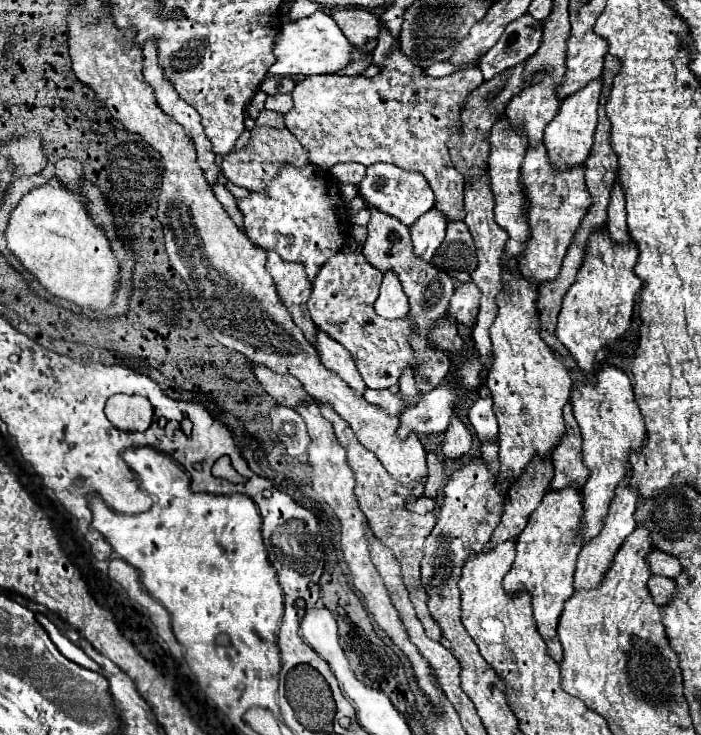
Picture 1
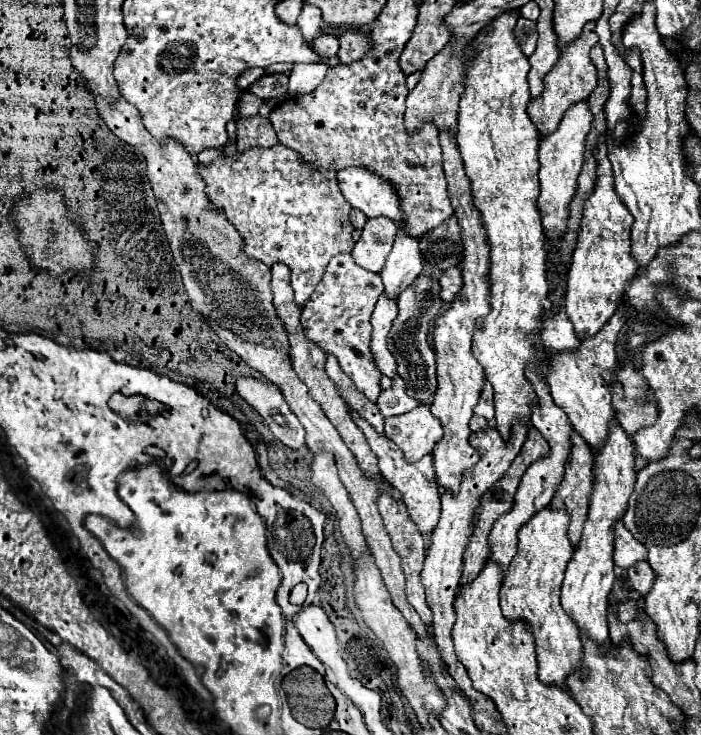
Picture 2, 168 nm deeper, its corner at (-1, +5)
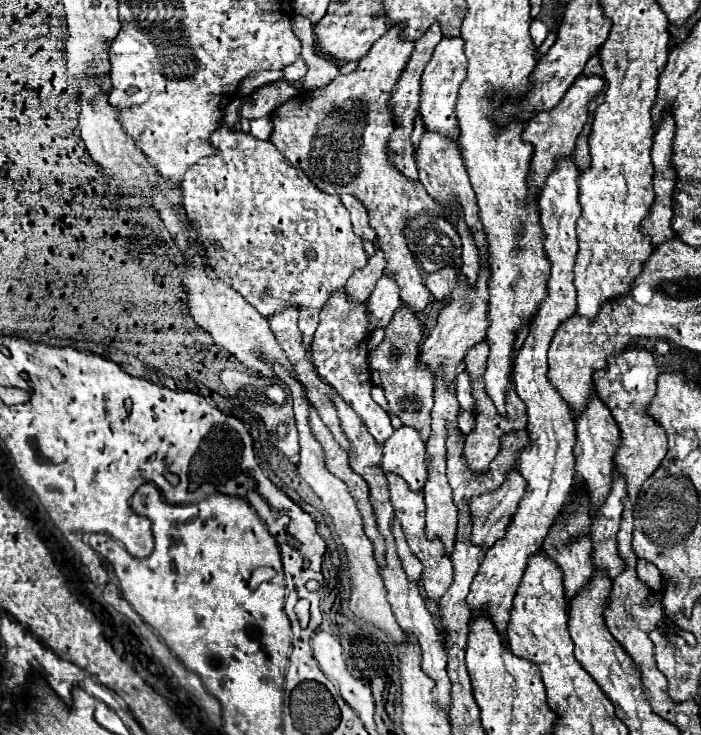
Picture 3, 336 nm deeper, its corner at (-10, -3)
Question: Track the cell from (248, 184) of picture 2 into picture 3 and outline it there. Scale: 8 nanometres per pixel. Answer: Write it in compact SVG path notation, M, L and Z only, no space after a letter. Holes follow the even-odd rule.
M226 127L218 129L214 135L212 135L212 145L216 145L220 149L220 153L216 157L204 157L200 159L196 165L192 165L184 179L182 179L182 187L184 187L184 207L186 207L186 213L188 217L198 225L198 231L200 231L200 239L204 241L206 245L206 255L208 255L208 263L210 267L214 269L216 277L220 277L222 281L230 283L262 317L272 317L276 311L280 311L286 303L290 305L296 305L300 307L300 319L298 319L298 327L304 335L304 347L306 351L310 351L310 343L312 343L312 335L316 331L316 325L318 325L318 313L320 309L324 307L324 303L328 301L330 293L334 293L336 289L340 289L348 277L362 269L368 261L366 257L366 251L362 247L362 239L352 231L352 223L350 223L350 217L348 217L348 211L342 207L340 203L340 195L328 195L324 191L320 191L308 177L302 169L290 165L286 161L286 157L270 143L270 141L260 141L252 135L246 135L242 131L230 131Z

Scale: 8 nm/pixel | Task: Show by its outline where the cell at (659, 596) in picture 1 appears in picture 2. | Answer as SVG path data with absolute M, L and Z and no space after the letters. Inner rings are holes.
M639 561L639 565L631 565L631 569L627 569L627 579L633 589L637 589L641 595L647 595L655 581L655 573L647 561Z

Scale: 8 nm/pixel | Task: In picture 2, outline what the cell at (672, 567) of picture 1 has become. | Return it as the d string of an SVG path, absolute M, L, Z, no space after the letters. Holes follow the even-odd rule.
M621 521L615 523L615 555L613 561L617 567L631 567L637 561L645 561L647 559L647 549L635 541L631 537L631 533L625 529L625 525Z

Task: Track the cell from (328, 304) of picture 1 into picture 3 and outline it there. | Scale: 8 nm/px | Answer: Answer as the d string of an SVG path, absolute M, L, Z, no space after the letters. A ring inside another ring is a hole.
M338 289L330 295L328 303L320 311L320 323L312 339L310 355L316 371L324 381L328 381L338 395L342 395L348 405L364 419L368 425L368 431L376 437L376 441L386 441L394 427L390 423L388 411L384 411L370 395L374 383L370 379L370 365L368 365L368 353L366 353L366 341L370 337L370 313L366 303L358 303L354 299L348 299L346 289Z

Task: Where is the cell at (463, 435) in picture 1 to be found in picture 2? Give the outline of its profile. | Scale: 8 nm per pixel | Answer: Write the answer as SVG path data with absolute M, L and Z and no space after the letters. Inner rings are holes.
M445 131L441 137L443 149L443 171L447 177L447 189L451 193L451 203L455 205L455 217L463 237L463 289L457 293L455 303L435 319L433 329L433 349L435 349L435 369L437 369L437 391L431 403L431 413L443 425L443 437L437 441L435 449L431 451L433 469L435 469L435 483L443 489L459 493L459 483L463 471L475 467L479 461L477 451L469 445L469 419L473 417L473 407L479 401L479 393L485 381L483 367L473 357L471 339L477 329L477 319L489 313L489 289L487 289L487 259L489 259L489 245L485 241L485 229L481 225L481 215L473 205L471 185L463 171L461 155L457 149L455 137Z

